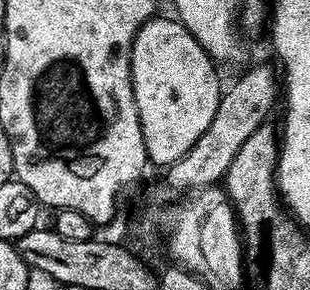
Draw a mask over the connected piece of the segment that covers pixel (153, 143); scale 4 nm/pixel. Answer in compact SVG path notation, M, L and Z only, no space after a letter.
M154 17L145 20L137 31L131 49L131 81L135 109L139 113L139 125L143 129L143 145L150 164L158 163L161 169L179 161L181 157L206 133L215 117L223 92L223 84L217 80L218 68L209 54L206 53L191 37L191 33L176 18L161 19Z

